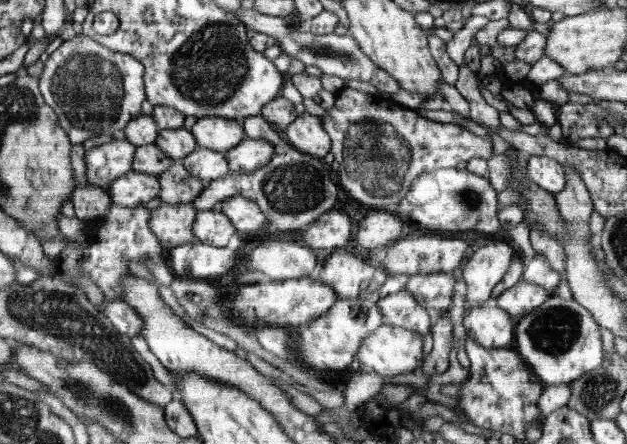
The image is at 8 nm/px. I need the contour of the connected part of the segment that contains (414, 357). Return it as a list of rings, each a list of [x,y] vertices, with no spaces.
[[[382,323],[382,326],[374,329],[366,339],[362,340],[362,347],[358,348],[354,365],[362,373],[400,375],[420,367],[427,350],[428,345],[420,333]]]

